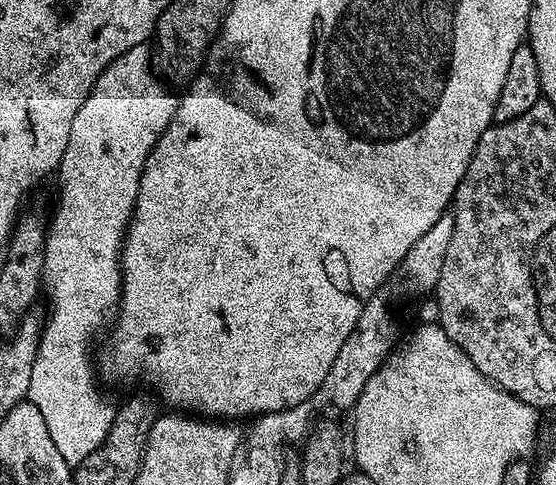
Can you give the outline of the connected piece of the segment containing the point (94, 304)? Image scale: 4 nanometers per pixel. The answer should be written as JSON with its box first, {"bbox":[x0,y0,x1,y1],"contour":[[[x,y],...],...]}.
{"bbox":[27,44,178,468],"contour":[[[148,44],[134,46],[130,50],[126,50],[126,54],[114,58],[114,62],[110,62],[106,66],[106,70],[102,70],[98,82],[94,82],[94,86],[90,90],[86,102],[82,102],[82,106],[78,106],[78,114],[74,114],[74,118],[70,122],[70,138],[66,142],[66,150],[60,159],[60,167],[58,169],[58,177],[60,176],[60,205],[57,206],[56,213],[52,216],[52,224],[50,220],[50,225],[47,227],[44,239],[42,288],[46,296],[48,292],[48,300],[52,303],[52,309],[48,312],[48,321],[45,319],[42,324],[38,354],[34,358],[34,370],[30,370],[30,386],[28,387],[27,399],[34,406],[38,406],[38,411],[41,412],[42,419],[46,422],[47,430],[50,433],[50,438],[54,441],[54,446],[61,451],[62,458],[66,459],[66,462],[73,468],[83,462],[90,453],[93,453],[102,444],[116,417],[117,405],[115,403],[111,404],[100,393],[100,388],[96,385],[96,372],[92,369],[92,339],[99,334],[100,327],[108,319],[108,323],[113,319],[114,313],[117,311],[120,303],[120,277],[122,275],[120,258],[124,246],[124,234],[128,231],[128,224],[132,220],[132,208],[138,198],[138,186],[144,173],[146,158],[150,158],[150,154],[154,150],[158,138],[162,138],[166,126],[170,126],[170,118],[174,114],[178,103],[177,97],[175,95],[172,97],[164,87],[166,87],[165,81],[154,71],[154,56]]]}

